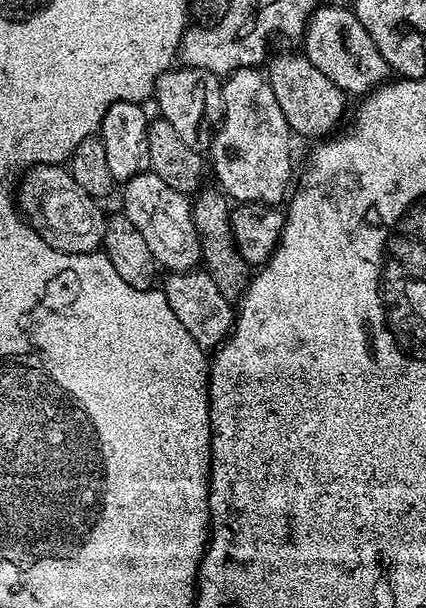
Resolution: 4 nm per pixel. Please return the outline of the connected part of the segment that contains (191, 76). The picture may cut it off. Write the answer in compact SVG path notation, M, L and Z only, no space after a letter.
M172 67L156 78L154 101L158 103L159 116L171 123L174 131L195 148L199 144L202 129L208 128L210 123L219 122L224 112L223 84L217 74L204 68Z

